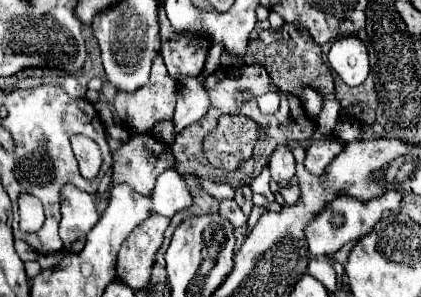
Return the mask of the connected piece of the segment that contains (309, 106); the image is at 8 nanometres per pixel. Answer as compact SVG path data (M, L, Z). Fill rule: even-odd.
M310 88L304 90L304 110L306 110L306 114L310 114L314 120L318 118L318 114L320 114L320 110L322 110L322 96L320 96L316 90L310 90Z

